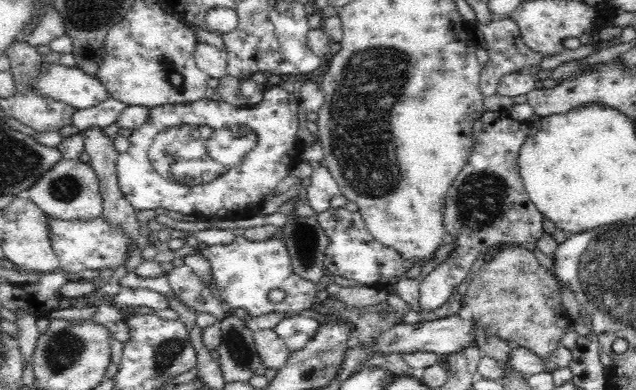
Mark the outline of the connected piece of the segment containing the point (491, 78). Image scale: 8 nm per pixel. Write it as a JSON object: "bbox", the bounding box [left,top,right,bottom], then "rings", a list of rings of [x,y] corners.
{"bbox":[474,18,543,98],"rings":[[[495,18],[489,24],[480,24],[478,21],[474,23],[478,30],[483,33],[486,40],[485,49],[489,56],[488,61],[482,66],[480,72],[479,88],[483,93],[483,98],[496,94],[497,86],[502,76],[540,64],[543,59],[543,54],[537,54],[528,48],[519,30],[519,25],[515,24],[515,21],[511,20],[511,18]]]}

